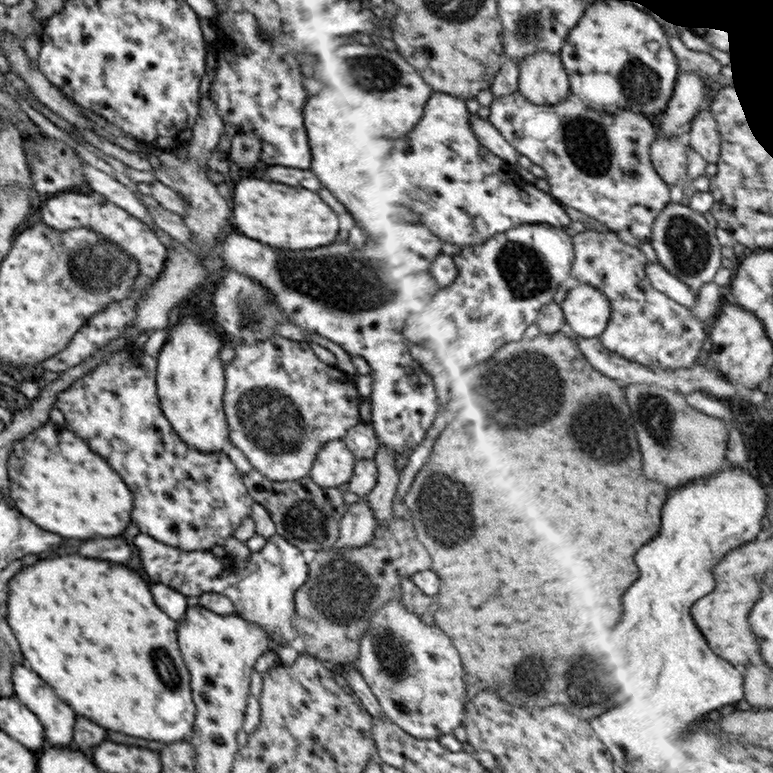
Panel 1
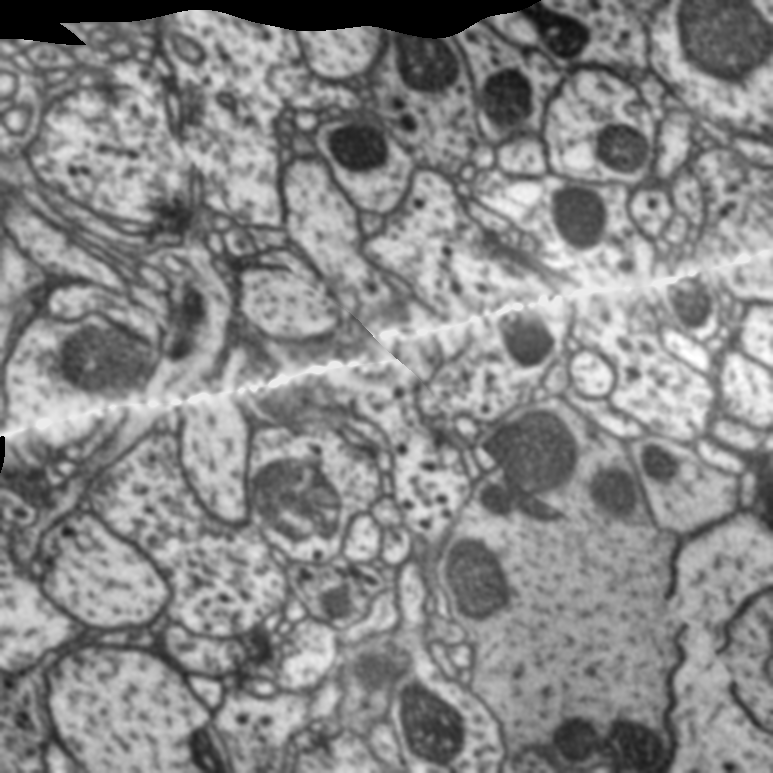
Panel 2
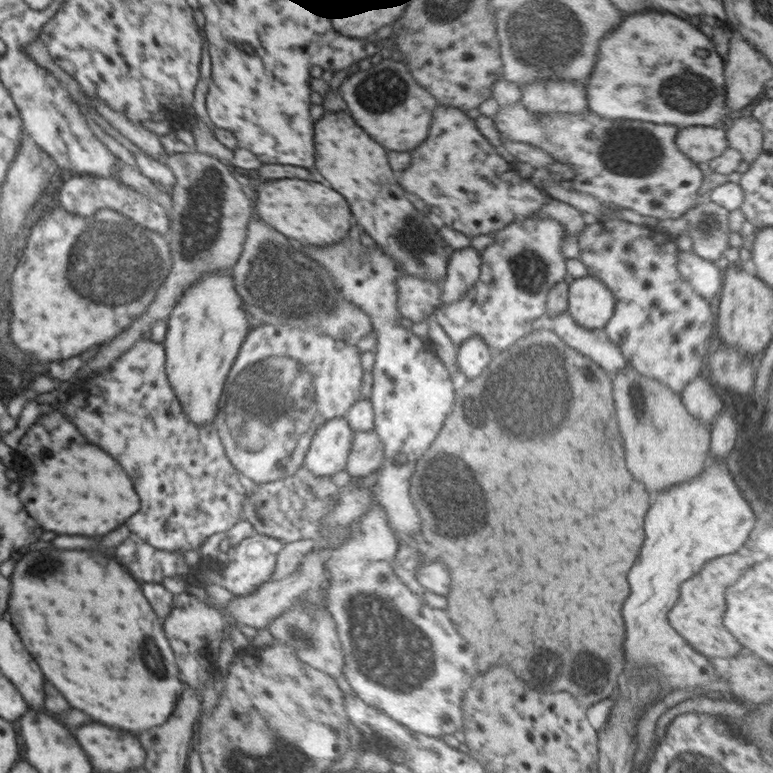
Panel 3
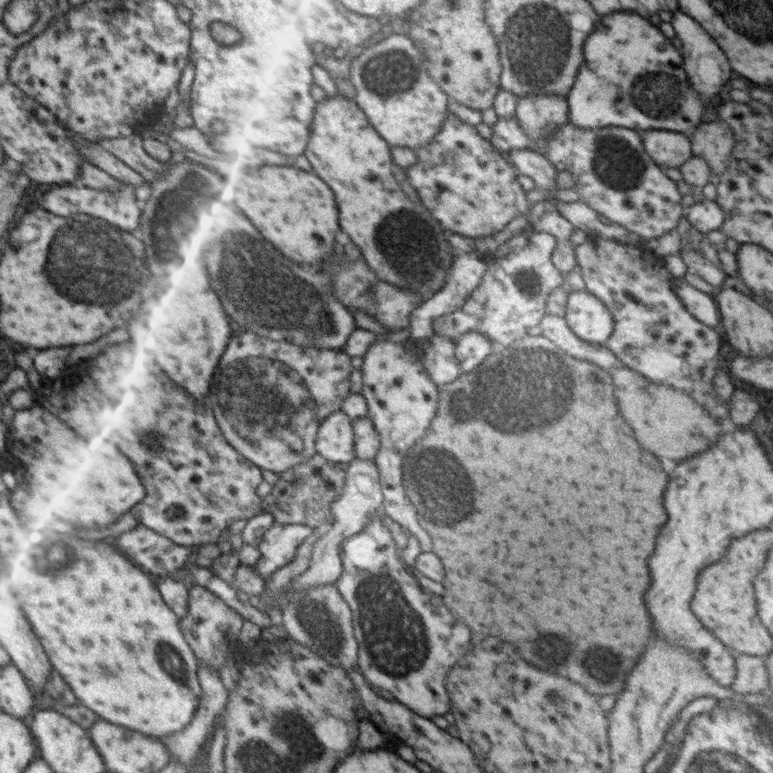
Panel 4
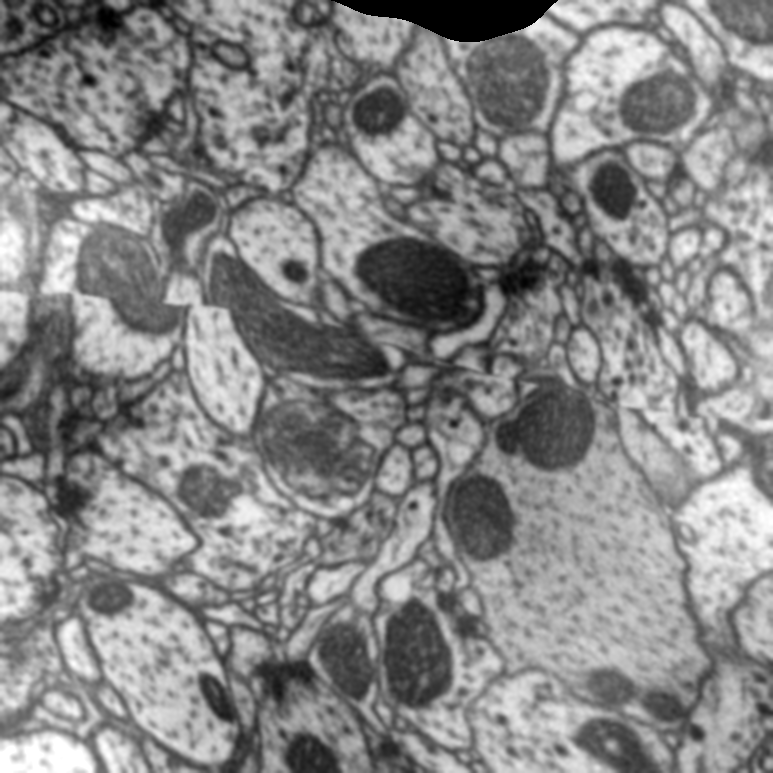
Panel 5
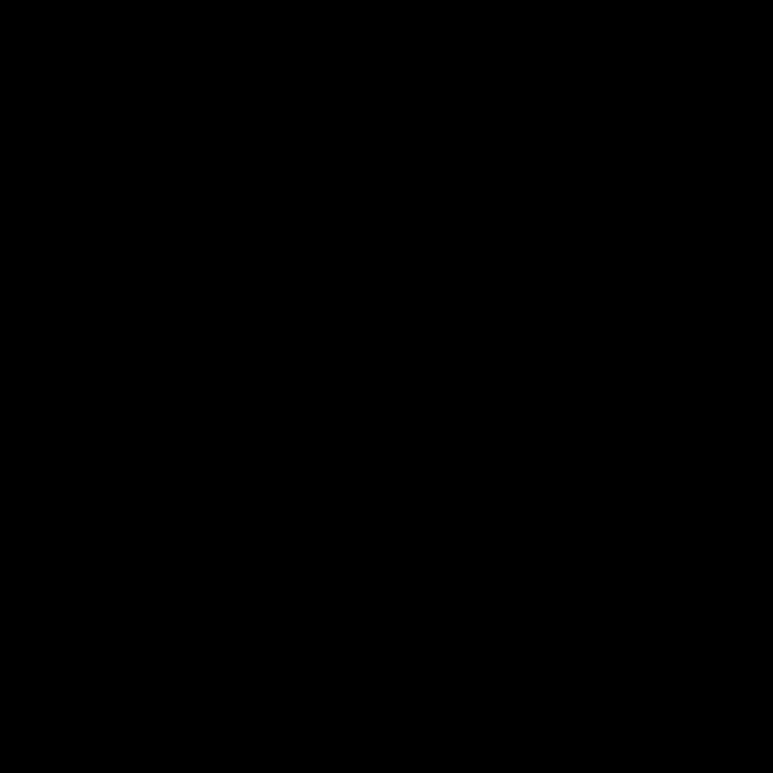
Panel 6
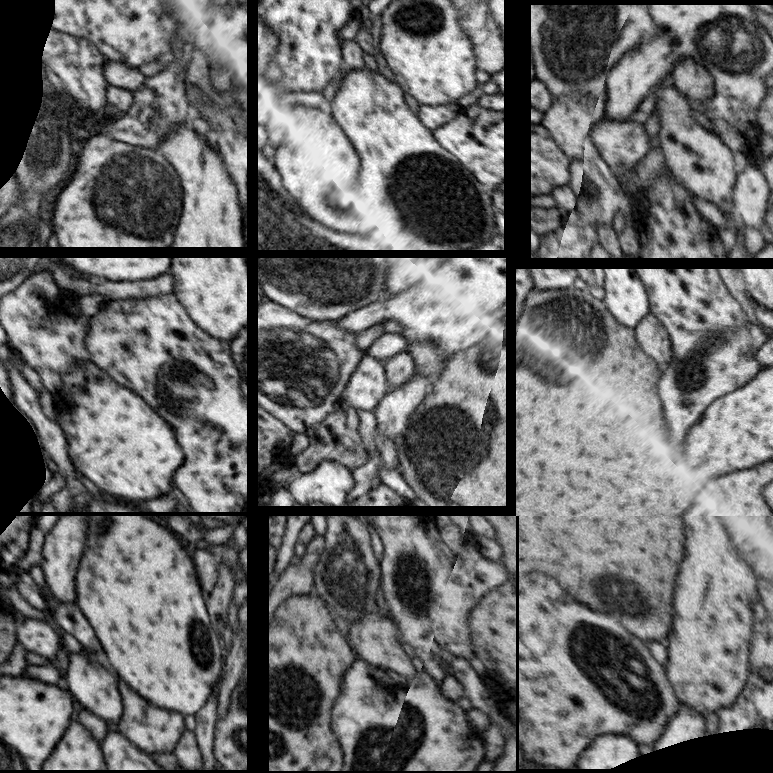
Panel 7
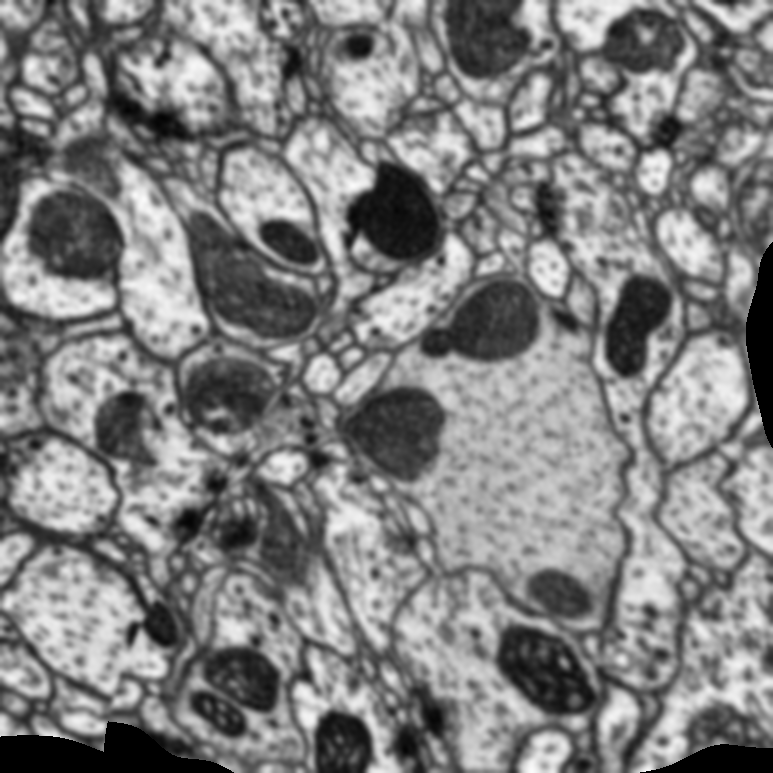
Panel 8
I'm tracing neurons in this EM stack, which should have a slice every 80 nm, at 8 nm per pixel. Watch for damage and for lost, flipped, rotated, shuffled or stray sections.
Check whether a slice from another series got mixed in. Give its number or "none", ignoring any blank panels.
none

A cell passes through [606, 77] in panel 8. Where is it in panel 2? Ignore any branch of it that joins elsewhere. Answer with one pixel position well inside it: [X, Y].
[651, 209]

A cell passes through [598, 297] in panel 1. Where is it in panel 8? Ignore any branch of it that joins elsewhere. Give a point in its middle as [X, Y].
[549, 269]

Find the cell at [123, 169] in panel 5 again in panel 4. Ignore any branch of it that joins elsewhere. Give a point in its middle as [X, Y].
[104, 159]

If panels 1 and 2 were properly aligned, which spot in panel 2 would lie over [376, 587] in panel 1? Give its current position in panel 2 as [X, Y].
[411, 663]

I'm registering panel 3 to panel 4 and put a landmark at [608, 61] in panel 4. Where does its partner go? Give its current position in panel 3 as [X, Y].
[638, 63]

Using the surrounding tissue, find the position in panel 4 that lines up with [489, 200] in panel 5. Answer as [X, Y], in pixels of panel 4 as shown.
[488, 168]

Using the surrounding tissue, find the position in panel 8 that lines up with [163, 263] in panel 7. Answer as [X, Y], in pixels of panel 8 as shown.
[105, 294]

